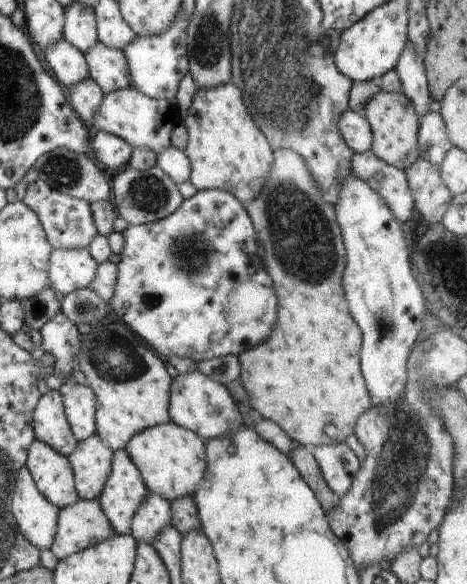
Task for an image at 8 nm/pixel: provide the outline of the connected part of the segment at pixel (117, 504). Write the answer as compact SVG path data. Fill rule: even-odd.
M125 449L113 451L112 472L97 499L116 534L132 536L132 518L147 496L147 486L129 454Z

